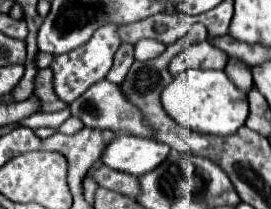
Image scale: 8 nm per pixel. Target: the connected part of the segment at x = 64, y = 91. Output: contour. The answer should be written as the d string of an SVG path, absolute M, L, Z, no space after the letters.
M109 23L109 25L99 27L99 29L91 35L91 39L89 39L85 45L81 45L81 47L77 47L77 49L69 51L69 53L65 53L65 55L55 55L55 59L53 59L51 65L49 65L49 69L53 71L53 91L55 91L55 95L57 95L61 101L65 101L65 103L73 103L73 101L75 101L79 95L83 95L95 81L105 79L105 75L109 73L109 69L111 69L111 65L113 65L113 55L115 55L115 51L117 51L119 47L121 47L119 25Z

